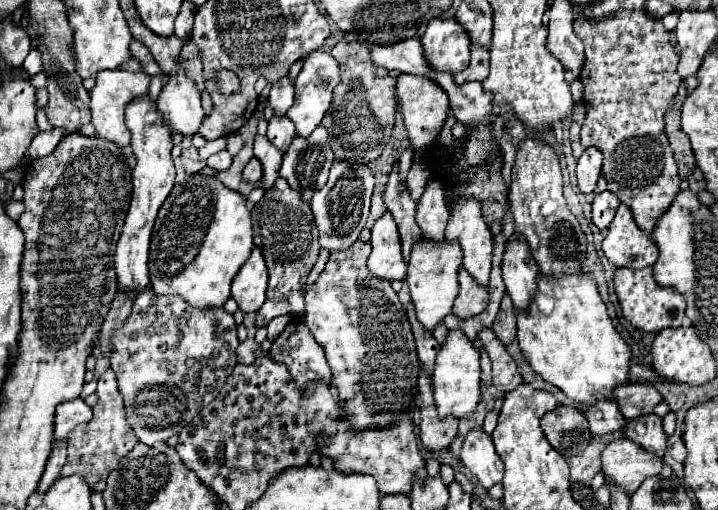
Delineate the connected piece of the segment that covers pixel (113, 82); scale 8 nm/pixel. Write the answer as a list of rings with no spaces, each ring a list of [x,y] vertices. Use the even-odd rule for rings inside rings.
[[[102,70],[96,76],[96,84],[90,90],[90,114],[92,114],[92,126],[96,130],[98,138],[116,142],[118,146],[130,144],[130,132],[124,124],[124,110],[130,100],[136,96],[144,96],[150,86],[150,76],[144,72],[124,72],[124,70]]]

